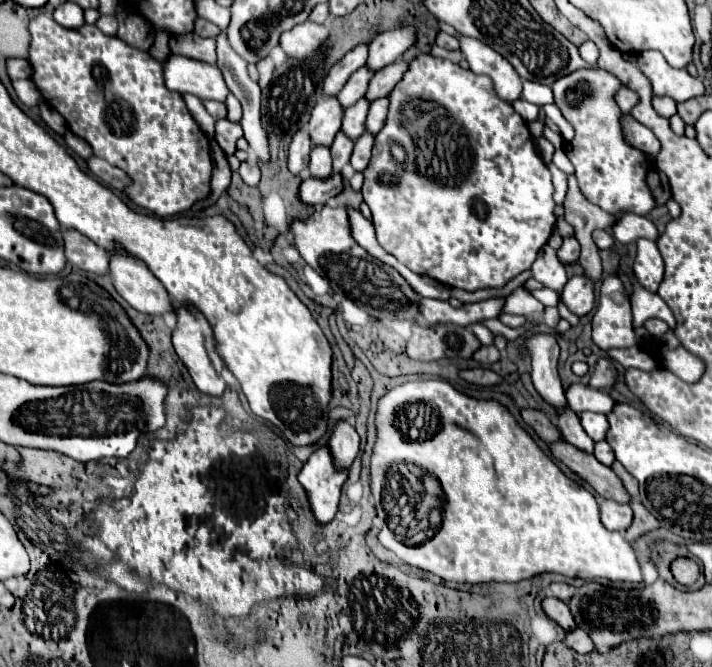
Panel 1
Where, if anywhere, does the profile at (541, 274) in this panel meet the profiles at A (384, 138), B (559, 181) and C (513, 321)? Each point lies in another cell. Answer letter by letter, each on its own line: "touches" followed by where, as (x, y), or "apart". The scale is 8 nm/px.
A: touches (540, 250)
B: apart
C: apart

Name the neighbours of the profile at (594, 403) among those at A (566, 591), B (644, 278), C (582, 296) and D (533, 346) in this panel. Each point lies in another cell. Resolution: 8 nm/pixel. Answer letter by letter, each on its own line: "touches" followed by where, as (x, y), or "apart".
A: apart
B: apart
C: apart
D: touches (566, 398)

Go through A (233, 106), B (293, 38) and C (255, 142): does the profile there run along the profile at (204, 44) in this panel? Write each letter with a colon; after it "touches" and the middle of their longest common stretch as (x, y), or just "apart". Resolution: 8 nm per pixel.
A: apart
B: apart
C: touches (216, 50)

